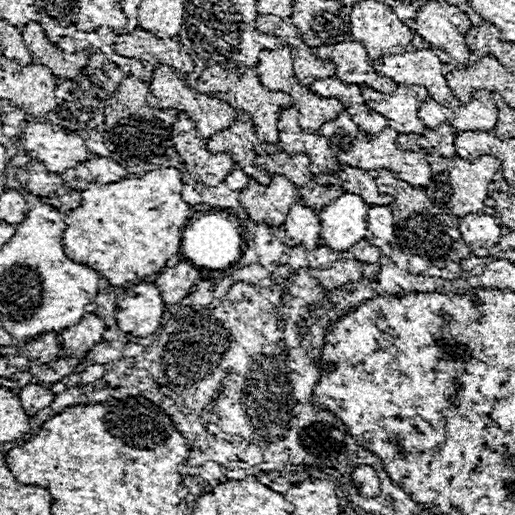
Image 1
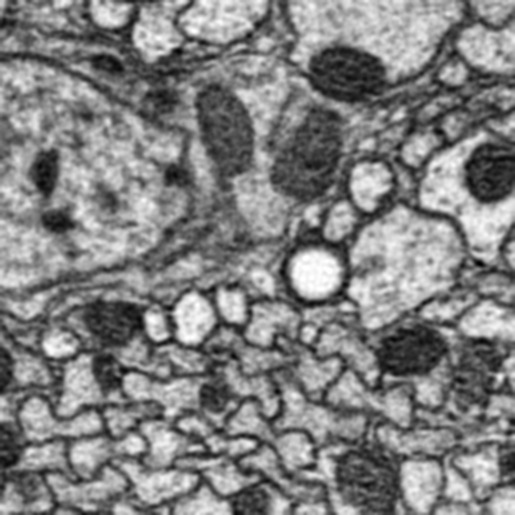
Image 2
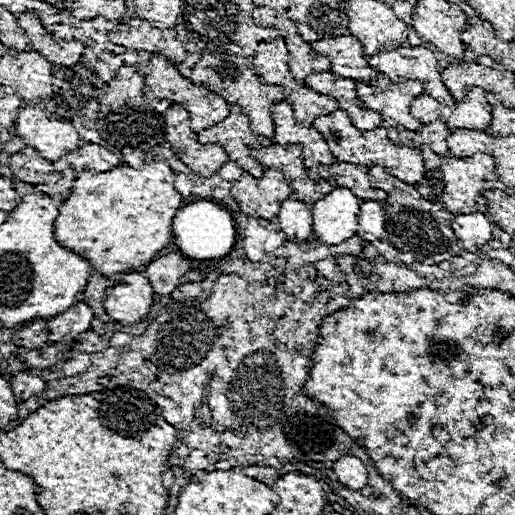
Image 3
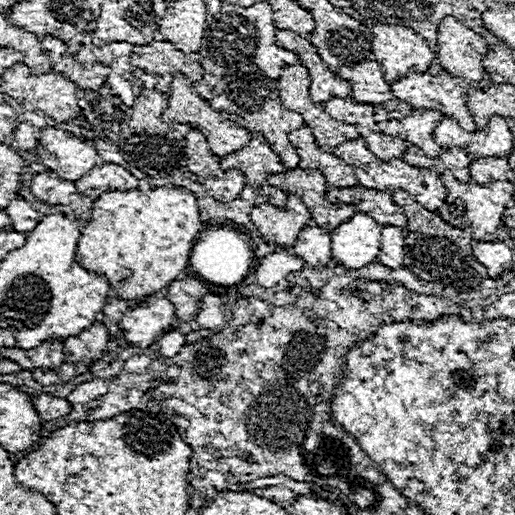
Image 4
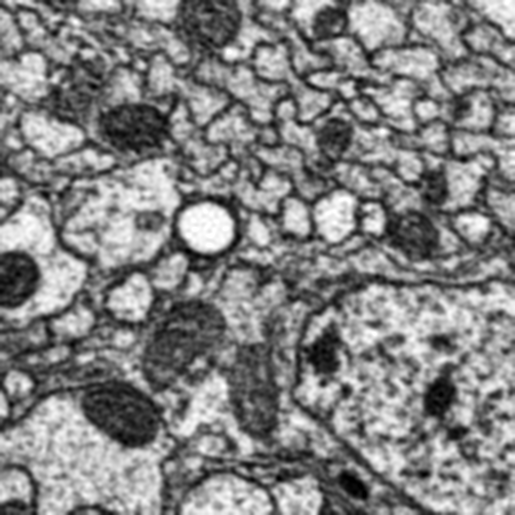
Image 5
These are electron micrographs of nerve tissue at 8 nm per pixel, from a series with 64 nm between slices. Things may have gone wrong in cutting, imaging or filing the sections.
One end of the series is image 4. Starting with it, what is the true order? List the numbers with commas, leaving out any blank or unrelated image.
4, 3, 1, 2, 5

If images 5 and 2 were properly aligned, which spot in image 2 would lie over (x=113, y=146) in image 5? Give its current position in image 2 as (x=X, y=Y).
(x=426, y=327)

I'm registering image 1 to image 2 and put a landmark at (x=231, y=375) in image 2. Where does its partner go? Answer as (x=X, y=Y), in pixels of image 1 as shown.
(x=320, y=157)

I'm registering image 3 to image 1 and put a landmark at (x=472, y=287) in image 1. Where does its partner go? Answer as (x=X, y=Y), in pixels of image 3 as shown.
(x=462, y=284)

